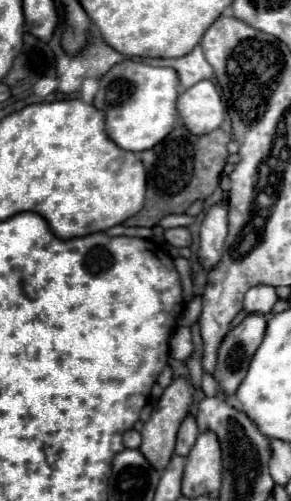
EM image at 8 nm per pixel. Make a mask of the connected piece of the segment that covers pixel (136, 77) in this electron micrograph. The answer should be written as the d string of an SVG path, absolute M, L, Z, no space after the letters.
M124 60L118 66L112 66L102 78L100 78L100 88L94 98L94 106L106 112L106 132L118 146L130 152L144 152L152 146L156 146L162 138L166 138L176 122L180 120L176 100L178 100L178 74L174 68L160 68L160 66L150 66L144 62L134 62L134 60Z

